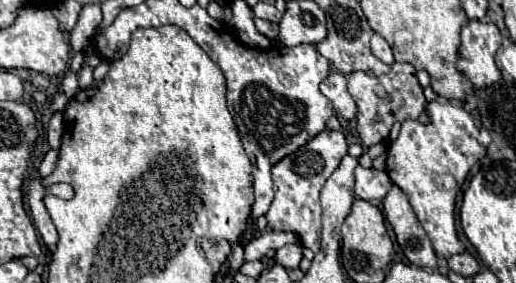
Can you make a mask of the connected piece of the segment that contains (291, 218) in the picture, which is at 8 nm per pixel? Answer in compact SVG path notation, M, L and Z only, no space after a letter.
M324 130L306 146L302 146L296 154L286 156L272 166L272 182L276 196L270 210L266 212L266 220L274 232L294 232L300 238L300 246L310 248L312 252L320 250L320 188L338 168L338 162L346 156L346 150L348 146L342 132Z

